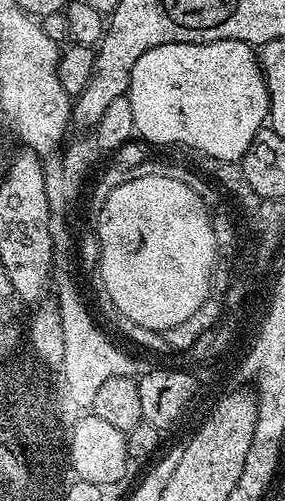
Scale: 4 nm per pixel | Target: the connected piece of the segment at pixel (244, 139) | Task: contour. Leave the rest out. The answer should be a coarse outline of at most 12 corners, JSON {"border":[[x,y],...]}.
{"border":[[253,44],[142,53],[136,135],[239,160],[268,119]]}

